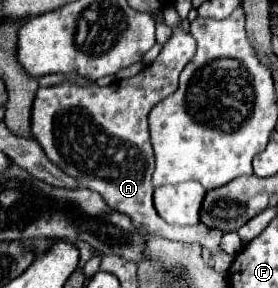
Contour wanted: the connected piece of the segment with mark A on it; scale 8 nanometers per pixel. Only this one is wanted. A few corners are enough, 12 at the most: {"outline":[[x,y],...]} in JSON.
{"outline":[[194,38],[108,86],[38,88],[30,128],[46,156],[152,236],[222,232],[168,226],[152,204],[146,116],[176,90]]}

